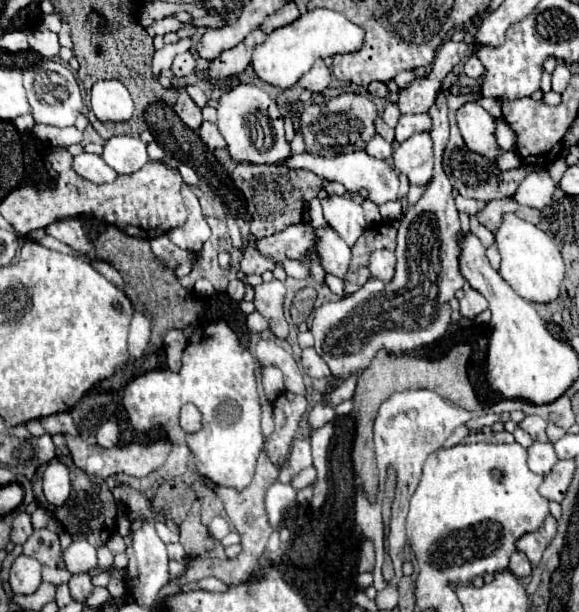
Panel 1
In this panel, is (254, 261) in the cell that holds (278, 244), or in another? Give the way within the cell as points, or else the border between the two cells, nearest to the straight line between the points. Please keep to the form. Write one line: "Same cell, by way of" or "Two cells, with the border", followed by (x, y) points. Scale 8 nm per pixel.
Two cells, with the border (257, 239), (257, 249), (261, 253), (264, 253), (265, 255), (271, 257), (271, 259), (274, 259), (278, 264)

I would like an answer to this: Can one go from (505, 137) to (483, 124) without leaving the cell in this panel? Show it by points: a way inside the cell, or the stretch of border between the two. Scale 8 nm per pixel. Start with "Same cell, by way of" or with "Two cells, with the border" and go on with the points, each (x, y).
Two cells, with the border (494, 119), (494, 136), (496, 142), (499, 144), (499, 147), (502, 150), (504, 150), (504, 152)

